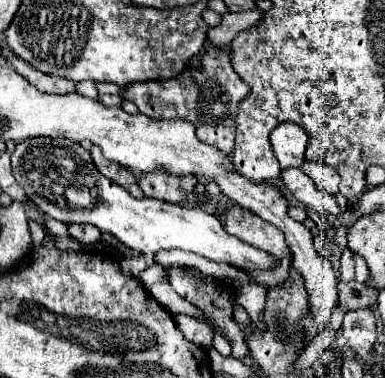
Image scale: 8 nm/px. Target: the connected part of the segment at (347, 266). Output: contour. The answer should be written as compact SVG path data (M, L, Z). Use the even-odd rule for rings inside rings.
M345 247L343 253L341 253L341 267L339 267L339 273L341 273L341 279L343 281L353 281L355 279L355 261L353 261L355 253Z

